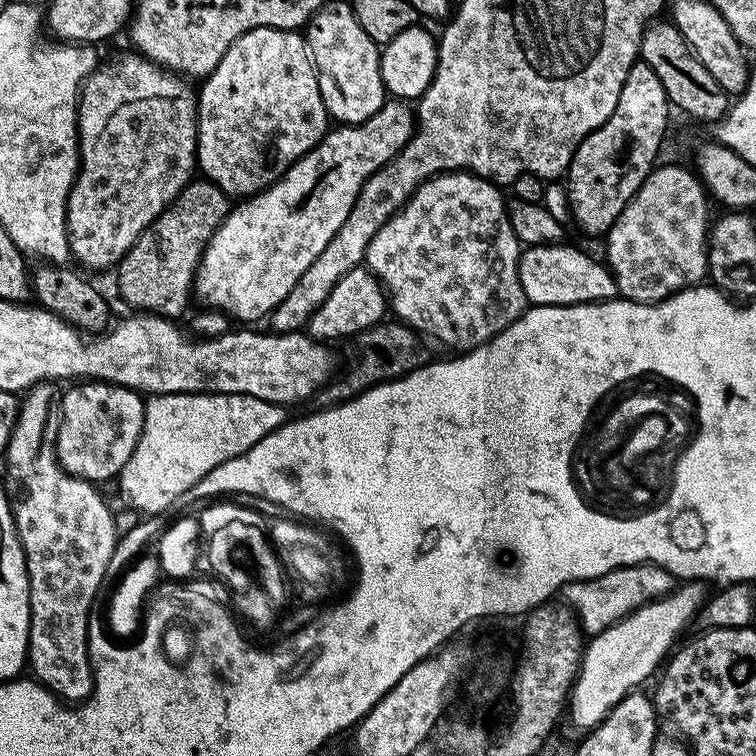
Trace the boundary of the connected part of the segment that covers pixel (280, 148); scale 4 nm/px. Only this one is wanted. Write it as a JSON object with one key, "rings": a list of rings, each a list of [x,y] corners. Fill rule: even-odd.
{"rings":[[[255,28],[246,34],[242,34],[242,38],[238,38],[226,50],[226,54],[222,58],[222,62],[218,62],[218,66],[209,76],[203,77],[200,90],[198,88],[198,103],[196,106],[197,118],[197,152],[196,162],[199,171],[202,173],[203,179],[216,184],[222,191],[227,192],[232,198],[247,198],[255,196],[264,191],[265,188],[275,184],[287,168],[292,167],[296,161],[311,152],[317,144],[324,138],[325,132],[330,128],[330,117],[326,106],[322,102],[322,94],[318,86],[318,78],[316,77],[316,65],[312,63],[312,54],[308,47],[308,41],[299,31],[289,30],[286,28]]]}

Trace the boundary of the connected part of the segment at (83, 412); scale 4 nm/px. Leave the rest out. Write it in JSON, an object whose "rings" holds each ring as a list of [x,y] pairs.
{"rings":[[[76,382],[68,393],[59,397],[60,429],[56,435],[56,460],[72,476],[83,480],[115,481],[141,436],[145,416],[145,399],[130,388],[103,382]]]}

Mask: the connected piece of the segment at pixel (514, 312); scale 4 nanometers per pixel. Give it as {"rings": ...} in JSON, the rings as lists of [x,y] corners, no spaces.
{"rings":[[[444,172],[440,176],[434,176],[420,185],[415,194],[412,195],[412,199],[404,203],[392,215],[386,222],[386,226],[382,226],[382,230],[378,230],[378,234],[374,234],[374,238],[368,244],[368,249],[364,255],[366,266],[376,275],[376,279],[384,287],[395,319],[407,324],[413,332],[421,337],[429,336],[430,339],[437,340],[442,347],[453,348],[451,351],[456,354],[469,352],[471,348],[482,346],[490,338],[494,338],[502,330],[509,328],[524,313],[525,308],[529,307],[528,299],[524,297],[522,290],[522,282],[518,278],[518,262],[520,261],[522,245],[520,239],[514,234],[514,226],[510,226],[506,196],[500,192],[503,191],[492,181],[484,180],[472,172]]]}

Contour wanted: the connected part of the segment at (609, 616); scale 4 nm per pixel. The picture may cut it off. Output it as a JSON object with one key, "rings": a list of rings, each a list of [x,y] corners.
{"rings":[[[635,564],[625,568],[616,568],[613,572],[608,572],[598,578],[566,584],[562,589],[562,600],[576,615],[581,629],[589,637],[594,637],[610,625],[617,624],[631,612],[637,612],[642,605],[668,595],[673,588],[674,577],[666,569],[659,568],[656,564]]]}

